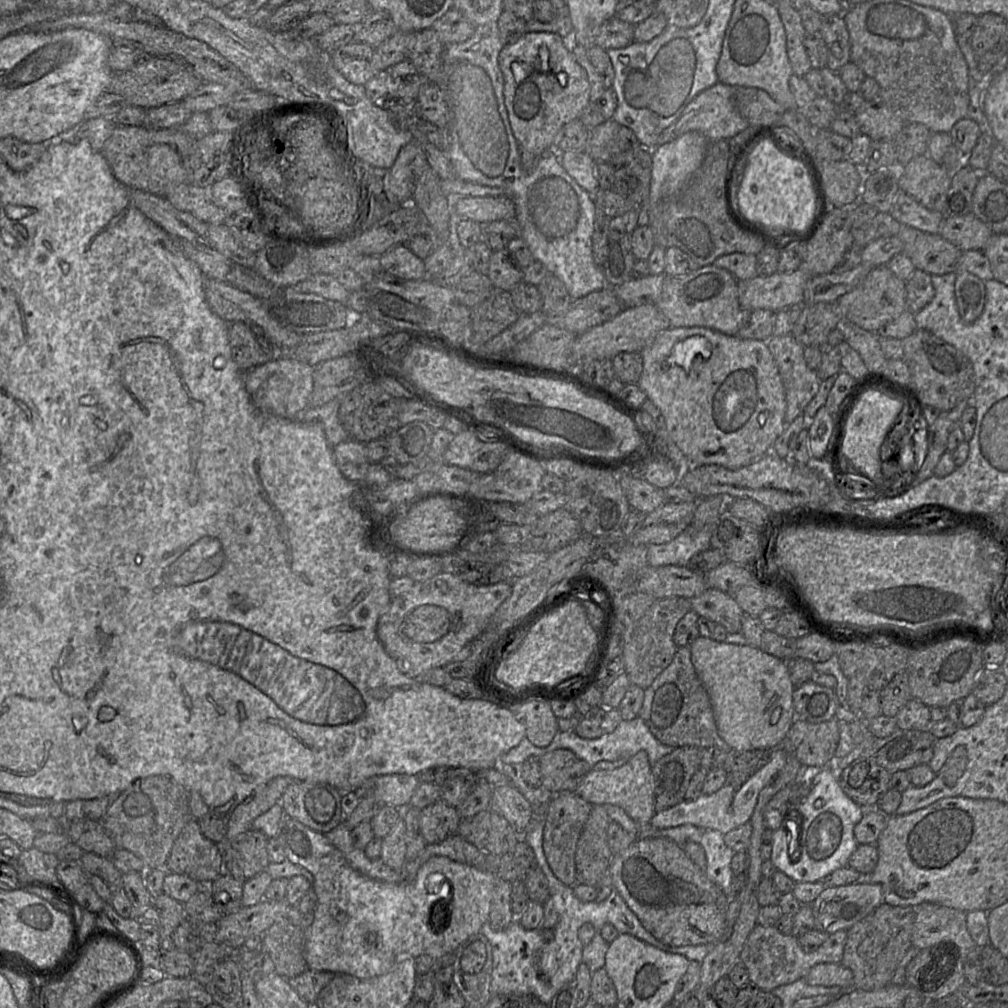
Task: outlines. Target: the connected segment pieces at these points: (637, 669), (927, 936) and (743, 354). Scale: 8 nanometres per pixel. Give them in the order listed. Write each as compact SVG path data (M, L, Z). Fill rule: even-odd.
M667 597L656 599L638 621L631 626L625 626L622 634L624 640L622 657L625 664L625 673L628 675L631 685L646 689L670 665L678 649L674 642L676 626L691 610L691 600L688 598Z
M923 902L914 906L912 947L927 949L938 944L955 944L963 962L969 953L980 949L967 929L966 913L940 904Z
M669 327L660 331L655 338L639 352L642 357L643 370L637 385L647 398L661 411L671 441L688 461L688 466L720 465L728 469L739 469L758 460L772 450L773 443L786 427L785 388L767 341L743 339L737 335L725 335L706 327Z

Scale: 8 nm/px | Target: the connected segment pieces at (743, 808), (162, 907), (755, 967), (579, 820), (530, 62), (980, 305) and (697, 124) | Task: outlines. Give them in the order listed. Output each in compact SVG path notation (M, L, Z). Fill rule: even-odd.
M783 747L773 749L771 760L740 787L724 785L712 794L702 794L696 800L678 803L652 817L650 825L657 829L665 829L683 824L692 824L704 829L718 830L722 834L750 822L758 796L771 778L780 771L786 763L786 751Z
M162 891L153 899L153 906L160 914L160 933L162 936L160 949L162 949L163 956L163 950L176 948L172 946L172 934L186 918L185 904Z
M756 925L745 942L740 961L745 964L751 985L771 991L778 986L790 984L805 977L816 964L841 962L846 938L846 930L839 930L830 934L818 949L807 952L800 945L796 935L785 935L775 926Z
M576 792L555 794L548 806L544 819L543 850L550 869L567 886L573 887L577 883L575 865L576 847L592 806L592 804L585 801Z
M526 32L516 42L504 45L498 62L504 77L505 105L509 121L521 149L522 166L525 171L531 172L545 151L555 149L563 126L578 119L590 103L590 83L586 71L575 59L568 39L556 33Z
M956 271L956 274L955 298L958 311L965 323L972 324L985 307L985 281L967 271Z
M718 82L714 86L699 93L684 109L680 118L665 129L658 137L657 146L675 140L689 131L702 133L709 141L729 140L750 125L735 108L735 92L737 88Z

